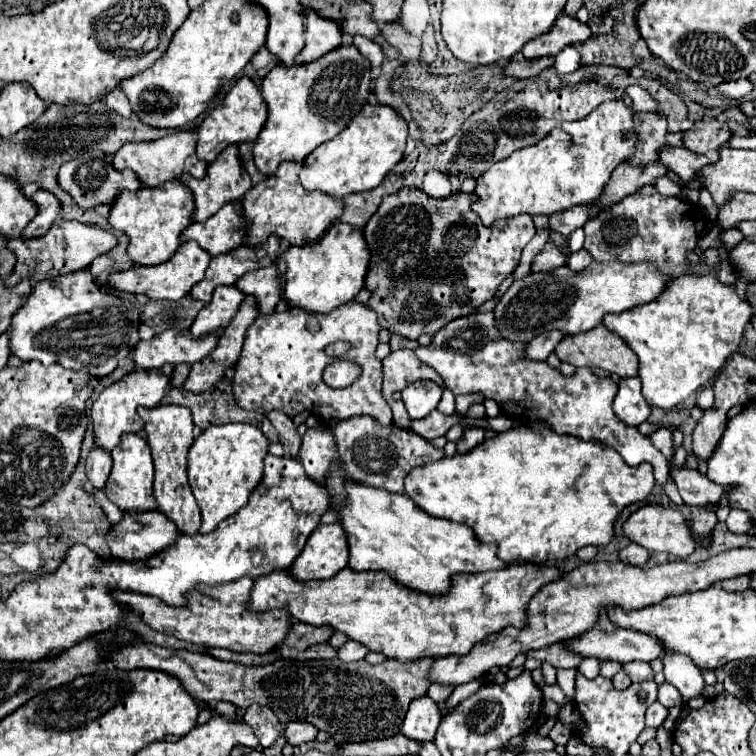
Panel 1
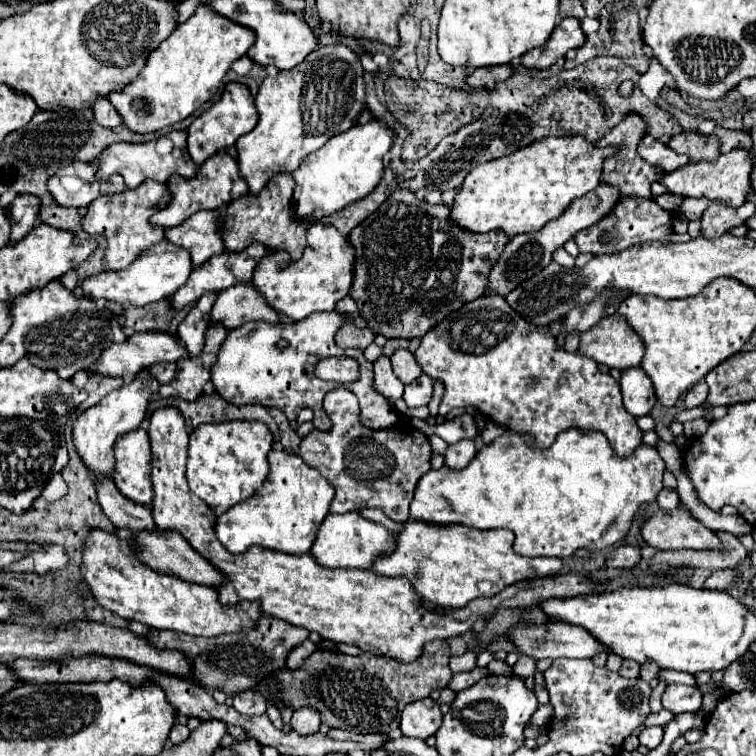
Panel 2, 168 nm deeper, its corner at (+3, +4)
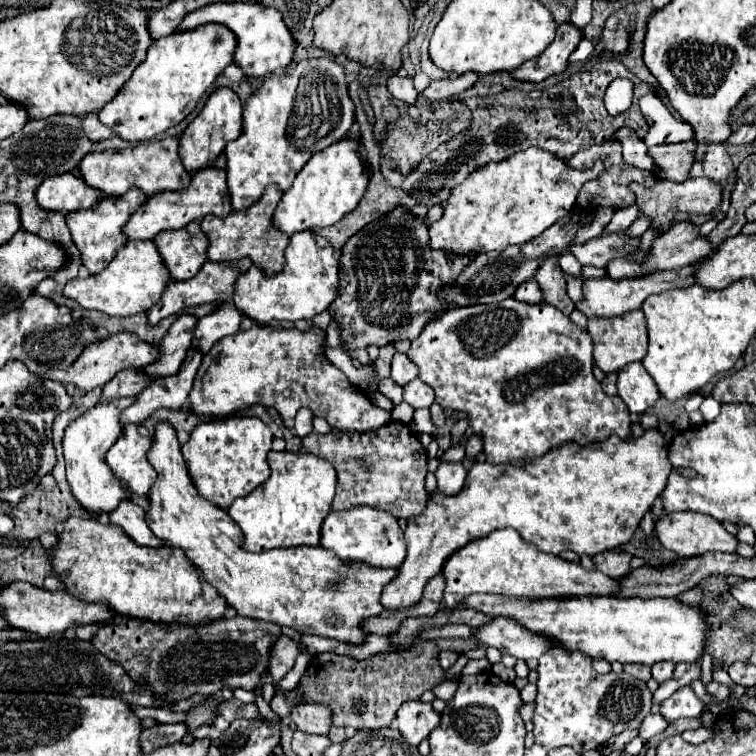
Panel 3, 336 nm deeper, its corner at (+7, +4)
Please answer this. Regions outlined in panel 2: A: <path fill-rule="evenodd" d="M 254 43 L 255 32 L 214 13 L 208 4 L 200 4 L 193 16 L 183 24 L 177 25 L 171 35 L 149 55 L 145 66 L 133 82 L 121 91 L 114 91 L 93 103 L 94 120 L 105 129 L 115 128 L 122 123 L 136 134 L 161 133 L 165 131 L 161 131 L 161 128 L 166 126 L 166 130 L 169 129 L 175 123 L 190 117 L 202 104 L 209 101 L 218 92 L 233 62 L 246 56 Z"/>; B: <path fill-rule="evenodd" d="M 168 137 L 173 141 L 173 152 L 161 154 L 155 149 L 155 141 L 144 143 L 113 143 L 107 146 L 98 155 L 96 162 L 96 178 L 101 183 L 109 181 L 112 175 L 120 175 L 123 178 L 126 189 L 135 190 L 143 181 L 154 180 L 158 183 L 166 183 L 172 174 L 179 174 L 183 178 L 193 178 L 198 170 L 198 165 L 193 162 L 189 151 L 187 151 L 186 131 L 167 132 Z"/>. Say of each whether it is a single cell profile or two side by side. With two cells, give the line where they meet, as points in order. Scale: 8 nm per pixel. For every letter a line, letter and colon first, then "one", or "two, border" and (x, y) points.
A: two, border (105, 97), (120, 116), (122, 122)
B: one

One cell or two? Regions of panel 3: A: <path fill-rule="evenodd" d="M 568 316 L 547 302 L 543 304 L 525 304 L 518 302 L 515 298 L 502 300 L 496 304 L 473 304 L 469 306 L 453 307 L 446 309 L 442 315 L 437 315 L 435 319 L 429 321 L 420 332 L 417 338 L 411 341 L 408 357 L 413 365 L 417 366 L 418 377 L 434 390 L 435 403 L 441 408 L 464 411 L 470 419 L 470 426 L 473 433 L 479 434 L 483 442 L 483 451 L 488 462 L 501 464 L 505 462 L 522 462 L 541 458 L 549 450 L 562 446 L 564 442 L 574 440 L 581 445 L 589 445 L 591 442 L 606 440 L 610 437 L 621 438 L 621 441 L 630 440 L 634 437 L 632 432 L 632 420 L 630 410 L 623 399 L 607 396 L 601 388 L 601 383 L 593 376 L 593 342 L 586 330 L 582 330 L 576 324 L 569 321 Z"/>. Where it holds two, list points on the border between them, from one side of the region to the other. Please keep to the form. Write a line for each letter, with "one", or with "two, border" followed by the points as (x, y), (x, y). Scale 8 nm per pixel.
A: one

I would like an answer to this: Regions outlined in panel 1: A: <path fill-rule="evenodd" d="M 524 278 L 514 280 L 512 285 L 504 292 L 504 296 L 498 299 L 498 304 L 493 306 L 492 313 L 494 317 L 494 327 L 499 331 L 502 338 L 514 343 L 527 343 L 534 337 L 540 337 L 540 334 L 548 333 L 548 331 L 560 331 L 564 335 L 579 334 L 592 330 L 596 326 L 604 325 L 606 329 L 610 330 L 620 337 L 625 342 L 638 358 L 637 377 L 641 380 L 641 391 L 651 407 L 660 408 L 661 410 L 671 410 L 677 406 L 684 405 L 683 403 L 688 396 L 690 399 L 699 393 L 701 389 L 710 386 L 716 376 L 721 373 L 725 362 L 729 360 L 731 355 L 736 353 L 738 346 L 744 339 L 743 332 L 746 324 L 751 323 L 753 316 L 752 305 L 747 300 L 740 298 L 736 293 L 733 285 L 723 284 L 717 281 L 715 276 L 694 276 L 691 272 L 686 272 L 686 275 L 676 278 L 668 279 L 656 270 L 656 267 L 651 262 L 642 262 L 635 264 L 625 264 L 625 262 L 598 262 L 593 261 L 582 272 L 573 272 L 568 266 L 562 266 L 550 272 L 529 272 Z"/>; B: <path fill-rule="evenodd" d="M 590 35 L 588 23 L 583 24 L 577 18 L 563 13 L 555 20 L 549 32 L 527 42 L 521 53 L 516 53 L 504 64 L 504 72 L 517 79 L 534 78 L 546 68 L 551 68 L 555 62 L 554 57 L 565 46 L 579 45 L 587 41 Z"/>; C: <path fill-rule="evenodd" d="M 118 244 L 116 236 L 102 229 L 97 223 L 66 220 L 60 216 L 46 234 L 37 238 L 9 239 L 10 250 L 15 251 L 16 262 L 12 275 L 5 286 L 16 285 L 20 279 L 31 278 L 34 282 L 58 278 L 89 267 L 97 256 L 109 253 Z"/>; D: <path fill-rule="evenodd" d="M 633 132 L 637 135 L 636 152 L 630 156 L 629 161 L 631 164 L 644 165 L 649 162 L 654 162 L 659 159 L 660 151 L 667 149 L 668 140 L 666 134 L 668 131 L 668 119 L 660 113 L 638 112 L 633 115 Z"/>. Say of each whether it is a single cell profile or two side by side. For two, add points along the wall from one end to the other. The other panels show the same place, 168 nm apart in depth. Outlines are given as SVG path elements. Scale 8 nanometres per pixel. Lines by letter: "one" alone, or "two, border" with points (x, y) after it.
A: two, border (669, 279), (658, 295), (650, 301), (630, 309), (608, 313), (600, 322), (601, 324)
B: two, border (520, 54), (528, 58), (544, 55), (551, 55), (553, 57)
C: one
D: one

